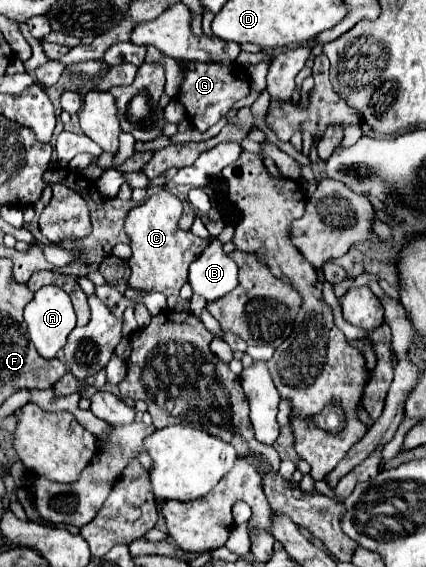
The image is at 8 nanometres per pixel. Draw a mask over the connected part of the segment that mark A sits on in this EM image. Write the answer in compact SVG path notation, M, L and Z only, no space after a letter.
M48 285L34 293L34 299L24 309L24 321L28 325L30 341L34 343L38 353L44 359L54 359L56 353L64 347L70 331L76 327L76 313L74 313L68 293L64 293L64 289L60 289L56 285Z

